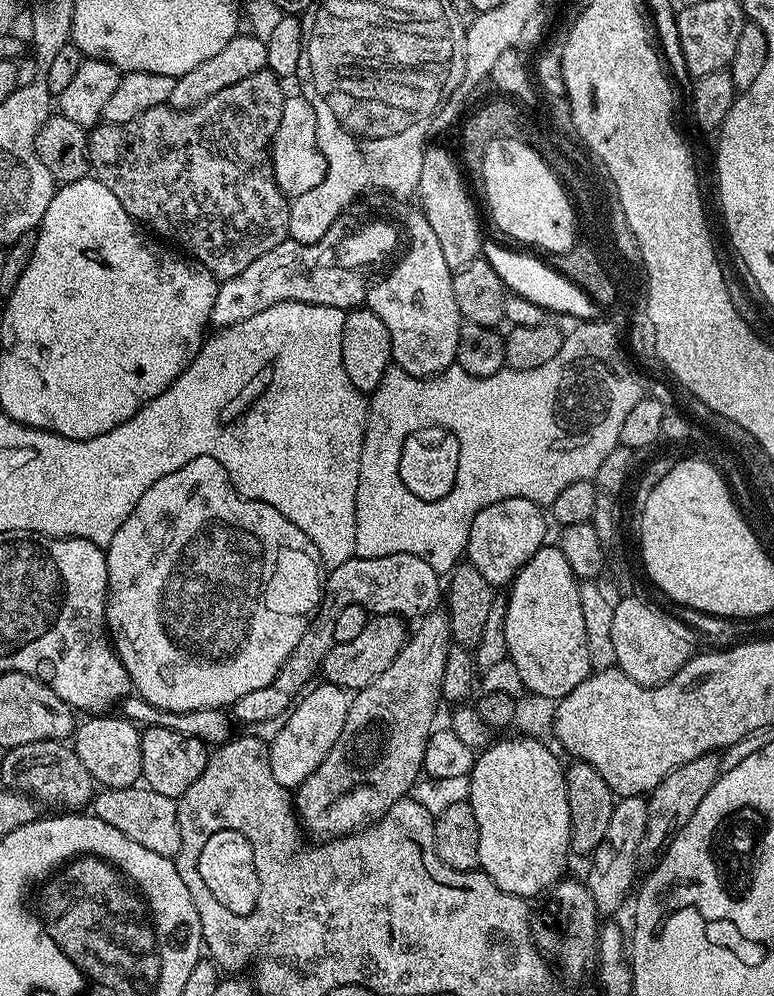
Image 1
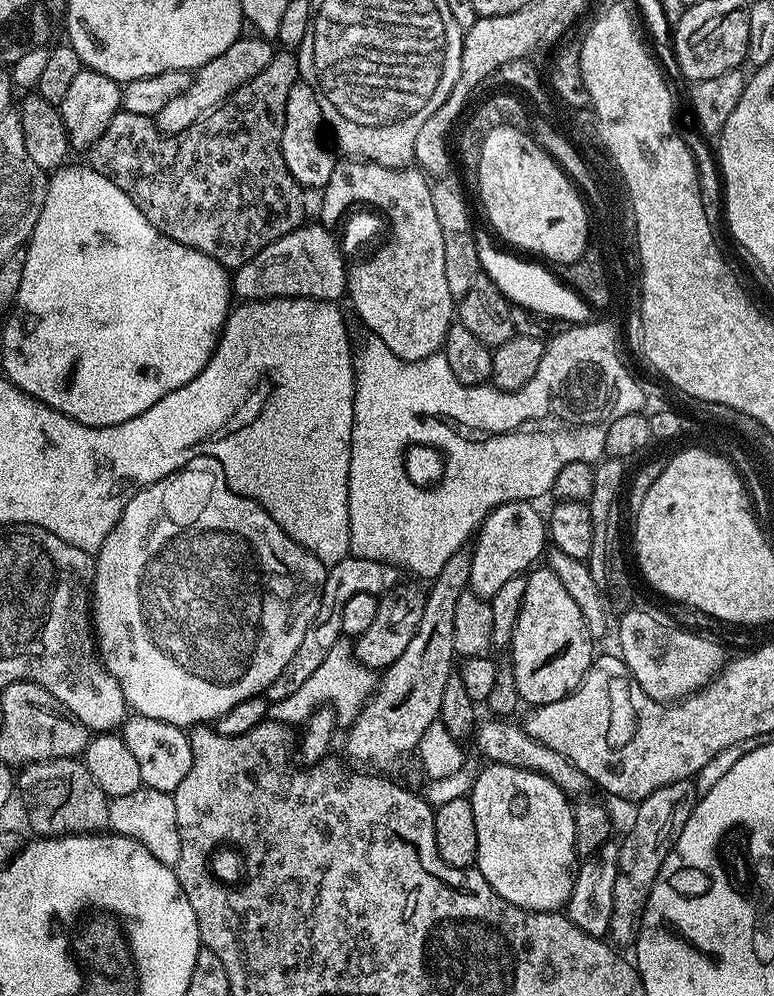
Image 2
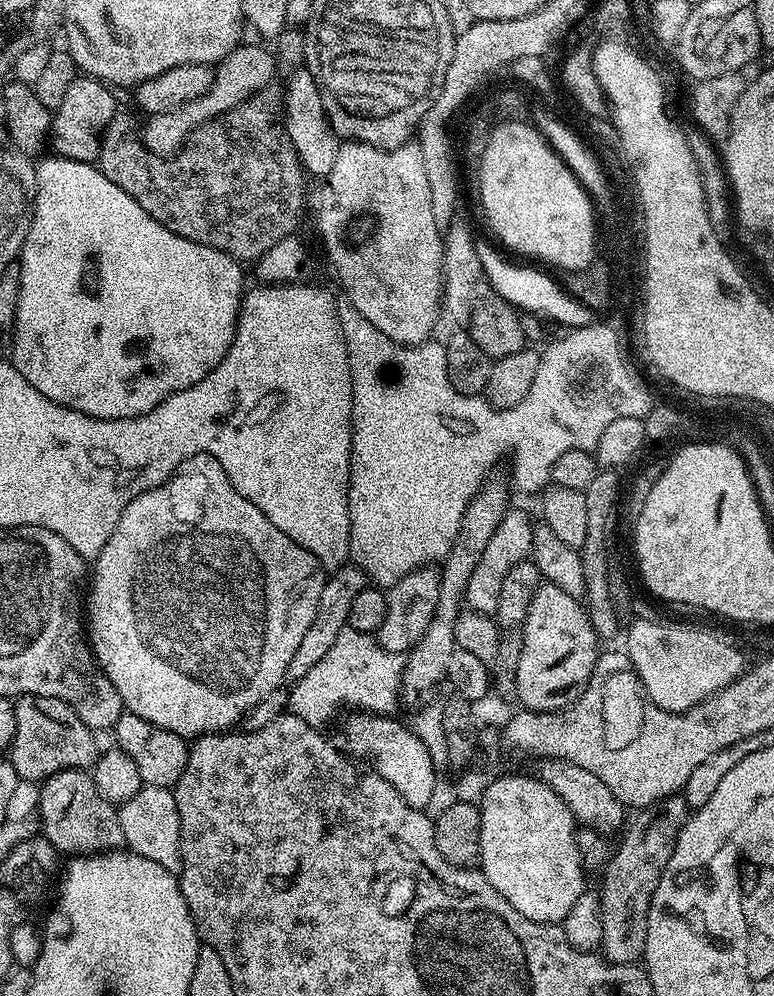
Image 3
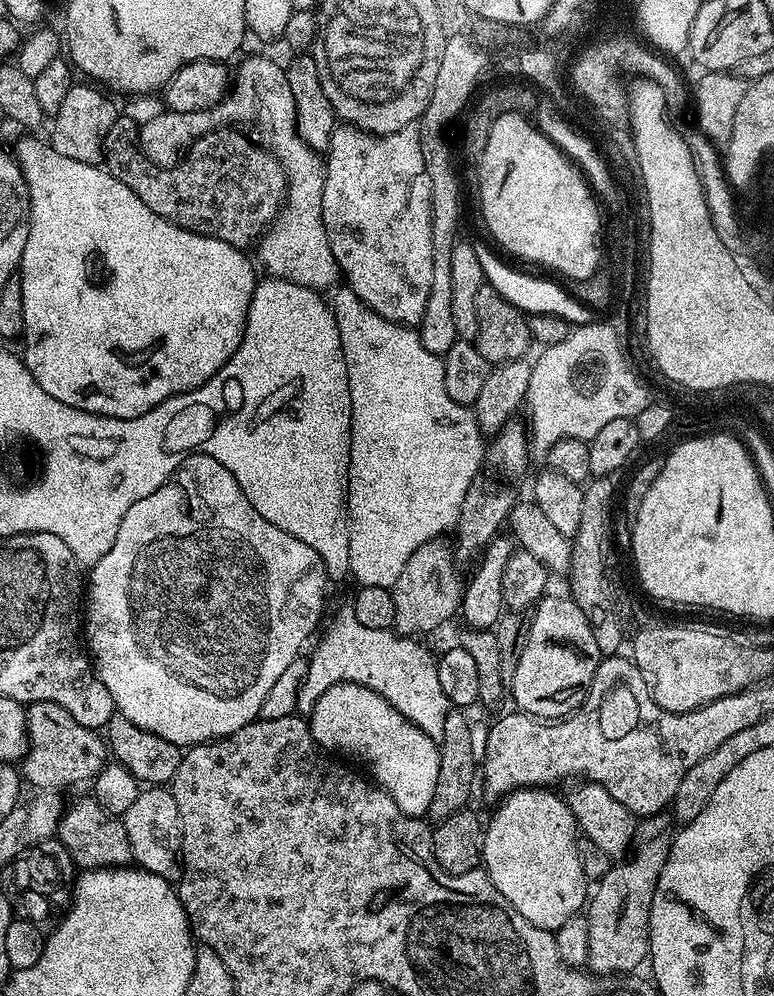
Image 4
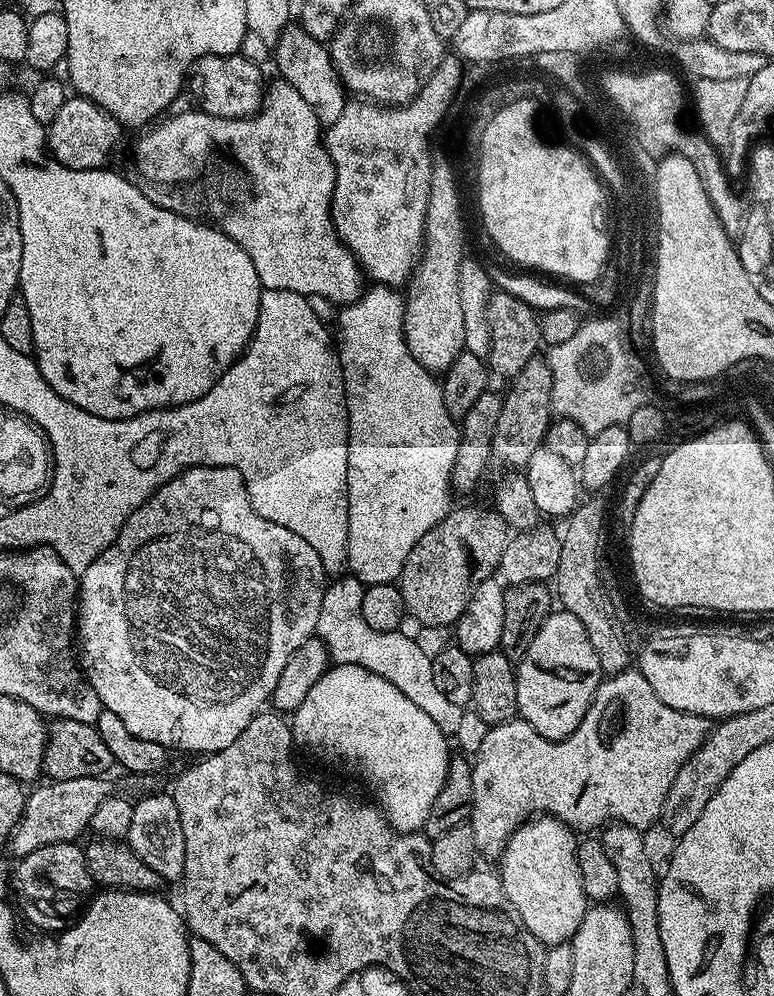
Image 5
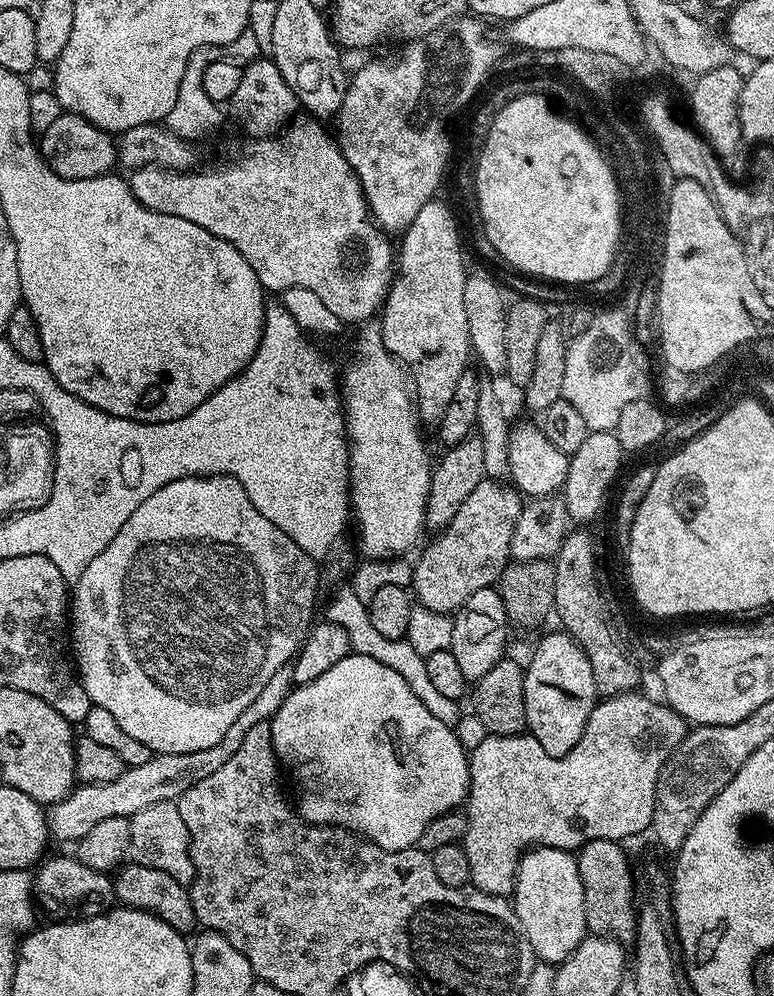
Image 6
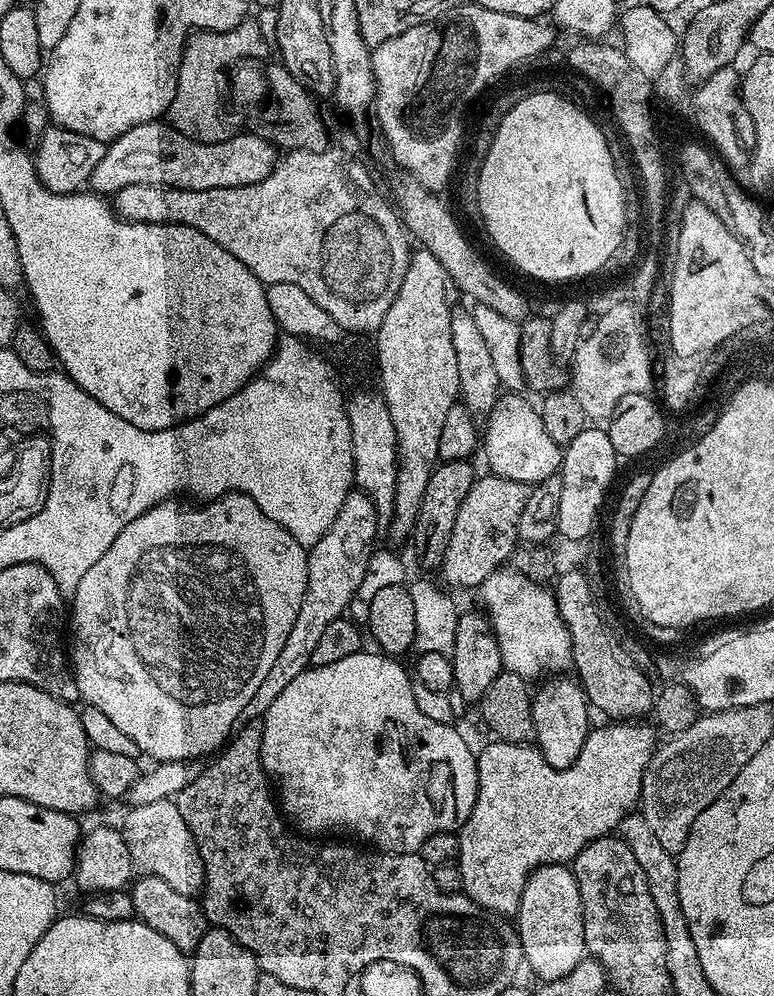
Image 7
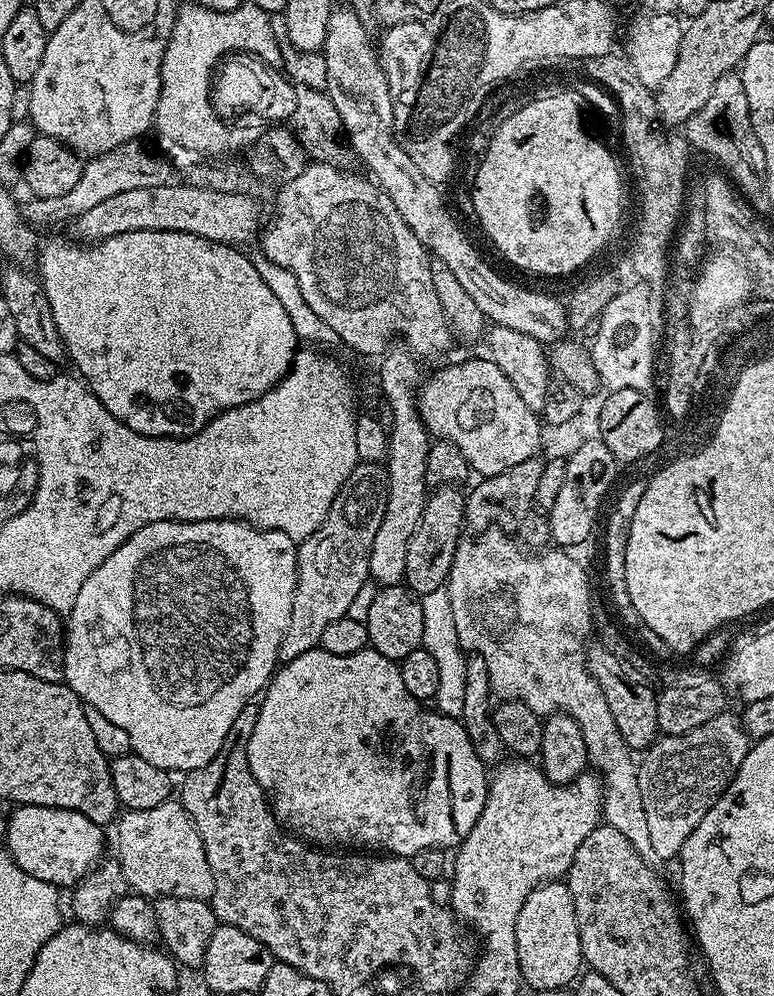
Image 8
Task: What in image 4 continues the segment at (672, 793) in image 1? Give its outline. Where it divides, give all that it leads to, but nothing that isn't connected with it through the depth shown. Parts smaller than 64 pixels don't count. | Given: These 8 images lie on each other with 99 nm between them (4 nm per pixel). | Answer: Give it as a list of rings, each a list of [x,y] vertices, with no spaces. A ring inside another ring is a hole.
[[[657,814],[643,817],[637,823],[636,833],[632,839],[634,847],[630,857],[623,862],[616,862],[609,867],[605,876],[595,881],[590,892],[590,899],[586,904],[586,919],[588,921],[588,933],[590,934],[590,946],[588,950],[587,967],[593,973],[610,976],[613,974],[632,974],[637,971],[640,963],[649,959],[648,954],[648,911],[654,902],[654,890],[658,878],[662,874],[662,866],[666,866],[666,858],[672,849],[672,837],[674,835],[674,820],[671,815]]]

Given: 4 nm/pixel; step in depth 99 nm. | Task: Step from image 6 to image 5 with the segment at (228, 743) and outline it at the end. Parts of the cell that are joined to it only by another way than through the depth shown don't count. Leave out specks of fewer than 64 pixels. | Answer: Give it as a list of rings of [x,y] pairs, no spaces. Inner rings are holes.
[[[91,776],[90,778],[66,778],[65,780],[53,780],[51,782],[44,782],[39,786],[36,786],[41,786],[41,788],[36,788],[33,790],[33,792],[29,791],[27,793],[26,799],[24,801],[24,809],[22,810],[22,814],[18,818],[16,829],[13,830],[12,835],[8,838],[8,843],[6,845],[7,851],[12,851],[14,854],[13,857],[22,858],[26,854],[30,854],[31,852],[38,850],[42,846],[50,846],[51,844],[70,844],[79,841],[81,839],[79,836],[82,835],[84,831],[86,833],[89,831],[92,819],[94,818],[94,810],[98,810],[98,806],[102,806],[102,802],[104,801],[104,799],[106,799],[106,797],[113,795],[114,788],[111,788],[111,786],[108,785],[106,781],[107,779],[105,779],[104,776]]]

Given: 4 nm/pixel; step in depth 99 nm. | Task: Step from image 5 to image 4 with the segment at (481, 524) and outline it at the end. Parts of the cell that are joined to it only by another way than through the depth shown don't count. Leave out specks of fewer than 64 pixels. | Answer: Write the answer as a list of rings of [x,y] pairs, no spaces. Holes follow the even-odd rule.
[[[437,538],[426,542],[422,546],[418,546],[418,550],[414,550],[414,554],[410,554],[410,558],[406,558],[406,562],[402,566],[402,574],[398,578],[398,582],[392,585],[392,597],[394,598],[394,610],[396,611],[395,631],[410,637],[415,637],[416,632],[432,632],[435,628],[440,628],[452,615],[459,613],[462,608],[464,599],[463,587],[448,584],[448,571],[452,568],[453,557],[444,553],[443,539]]]

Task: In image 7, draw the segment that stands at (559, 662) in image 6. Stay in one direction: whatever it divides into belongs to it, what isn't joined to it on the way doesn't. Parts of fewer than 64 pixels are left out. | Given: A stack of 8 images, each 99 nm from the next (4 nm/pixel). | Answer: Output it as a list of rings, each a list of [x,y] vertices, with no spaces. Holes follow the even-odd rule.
[[[568,674],[545,679],[539,685],[541,688],[535,689],[532,698],[532,717],[536,731],[534,744],[540,749],[546,762],[555,768],[568,768],[572,765],[578,758],[590,731],[588,697],[585,696],[583,687],[571,675],[570,677],[564,675]],[[556,678],[557,680],[552,680]]]

